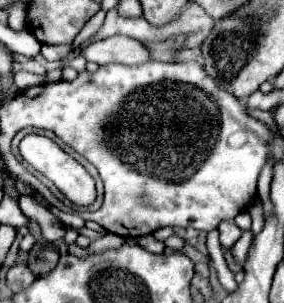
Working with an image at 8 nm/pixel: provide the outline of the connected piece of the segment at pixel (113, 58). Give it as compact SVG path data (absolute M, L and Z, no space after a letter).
M113 36L105 40L91 42L81 48L81 56L87 62L97 62L99 66L119 62L119 64L141 64L149 60L147 48L127 36Z

